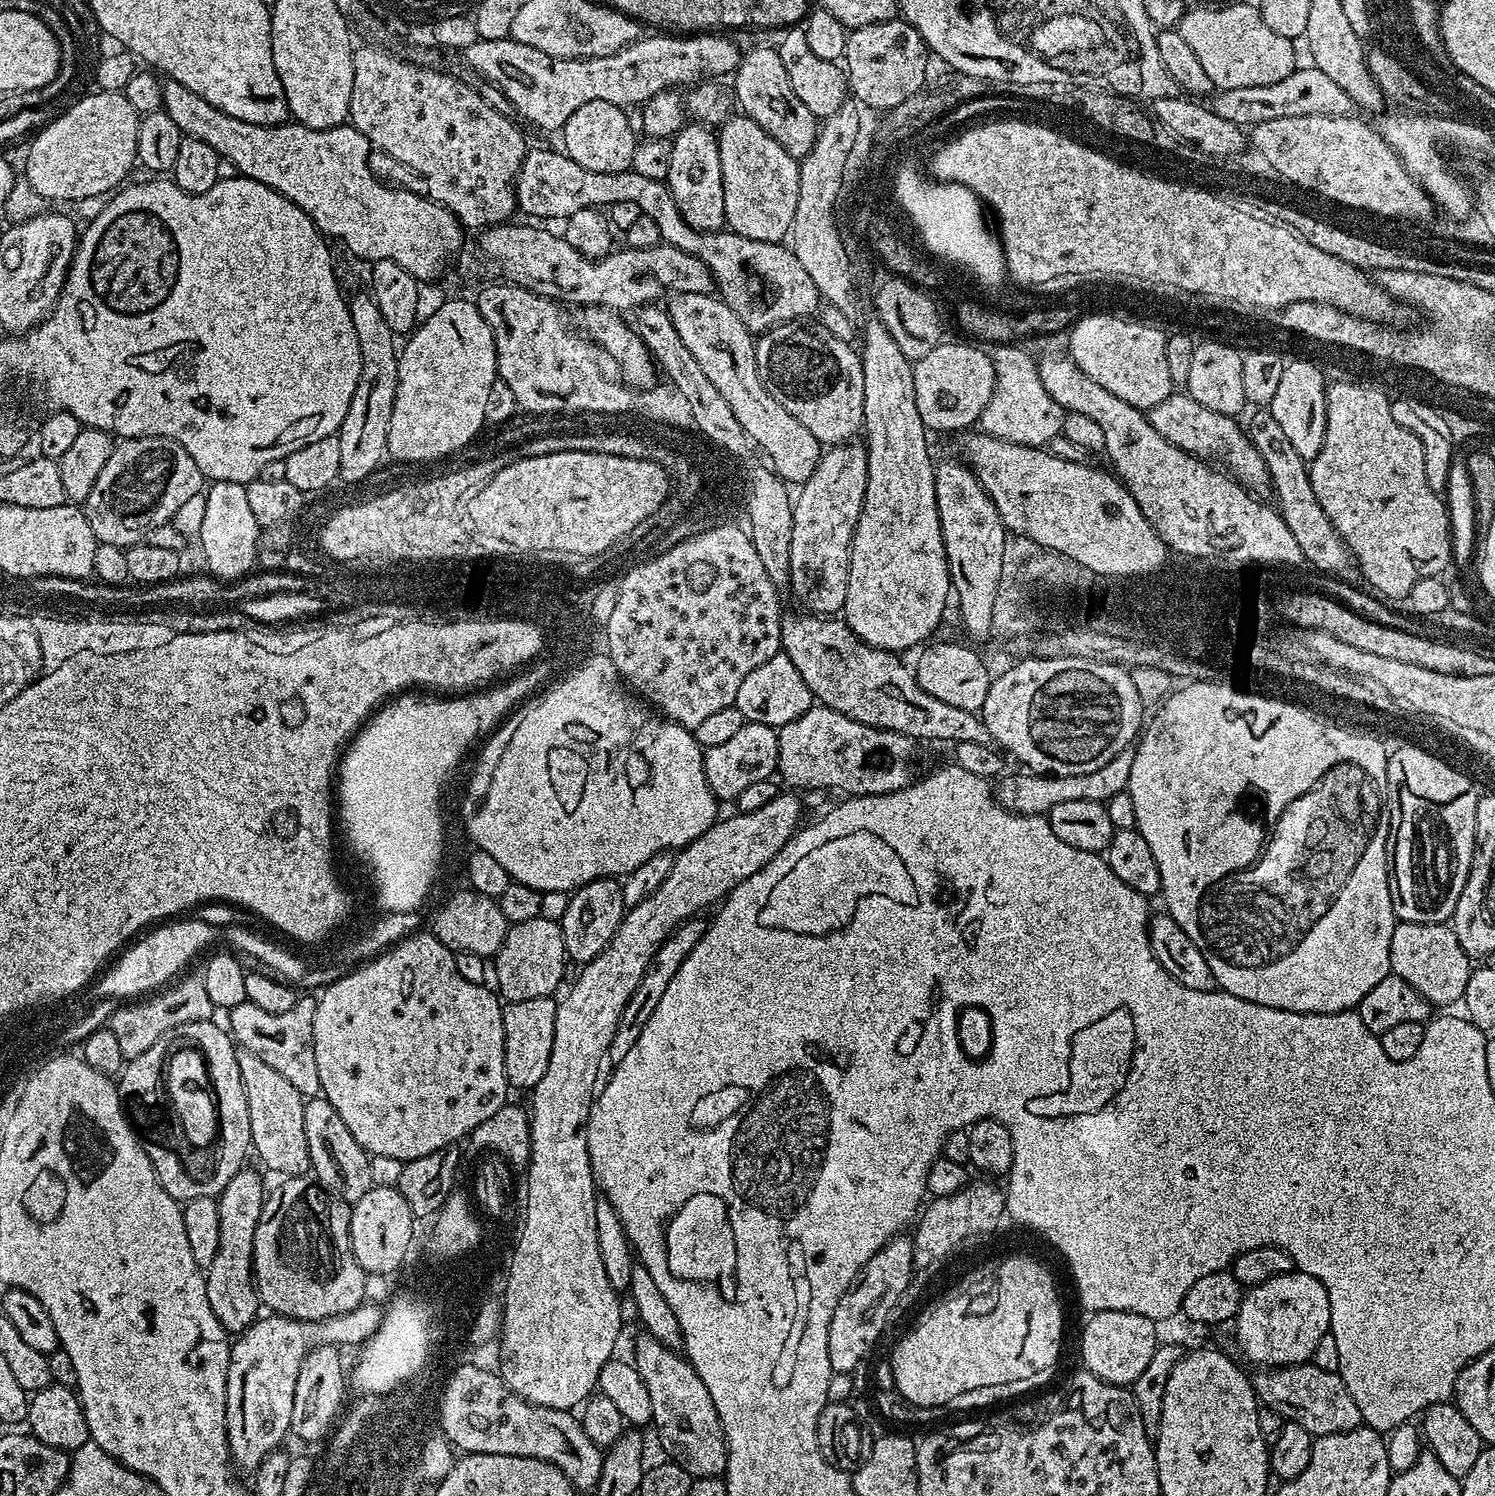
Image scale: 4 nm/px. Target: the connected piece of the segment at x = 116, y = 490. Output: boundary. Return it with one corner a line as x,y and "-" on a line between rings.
133,436
113,447
94,490
83,505
84,514
94,530
97,541
126,549
143,544
154,526
171,522
182,502
194,498
205,487
204,476
194,466
194,458
170,438

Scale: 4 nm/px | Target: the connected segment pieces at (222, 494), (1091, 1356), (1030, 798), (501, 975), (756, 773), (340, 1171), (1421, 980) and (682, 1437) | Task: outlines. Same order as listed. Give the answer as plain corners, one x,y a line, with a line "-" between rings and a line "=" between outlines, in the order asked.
215,482
206,495
205,517
196,537
206,555
206,570
211,577
216,576
225,582
239,580
249,575
257,563
261,526
250,511
243,484
=
1102,1310
1091,1313
1087,1319
1084,1329
1080,1332
1080,1356
1084,1359
1083,1367
1111,1384
1121,1386
1135,1384
1138,1374
1142,1374
1142,1370
1146,1370
1150,1358
1154,1358
1156,1353
1158,1347
1158,1339
1156,1340
1157,1321
1142,1318
1142,1314
1130,1314
1126,1310
=
1126,747
1117,756
1110,758
1110,762
1106,762
1106,766
1102,766
1090,774
1050,776
1033,774
1031,771
1024,770
1021,771
1021,776
1005,775
999,781
1001,784
995,785
994,796
1006,811
1016,812
1019,816
1045,815
1054,806
1058,806
1058,802
1078,802
1079,800
1107,802
1119,792
1127,789
1130,782
1130,766
1134,766
1134,751
1131,747
=
540,915
530,922
513,924
494,957
495,991
508,1002
552,996
564,976
564,960
564,935
557,921
=
745,723
738,734
733,734
727,742
704,749
704,769
706,782
715,794
717,801
735,801
746,786
759,780
772,780
777,771
778,762
778,732
777,729
765,724
=
323,1095
313,1096
305,1099
302,1118
306,1122
306,1146
310,1146
311,1171
314,1176
316,1172
315,1179
341,1200
355,1202
362,1198
362,1194
374,1187
370,1178
370,1154
358,1146
354,1134
350,1134
346,1122
342,1122
342,1117
338,1115
338,1110
334,1110
=
1400,922
1390,938
1391,975
1402,978
1402,982
1410,982
1410,986
1414,986
1414,990
1433,1006
1459,1005
1464,999
1466,982
1473,967
1473,961
1458,942
1458,934
1454,934
1447,923
=
640,1334
636,1340
636,1357
634,1363
642,1382
646,1382
646,1391
650,1394
650,1410
652,1424
660,1435
660,1444
669,1461
682,1470
686,1470
693,1478
698,1476
724,1476
728,1470
728,1443
718,1418
718,1410
714,1410
714,1401
710,1398
710,1390
702,1383
702,1378
694,1370
694,1366
677,1349
668,1348
657,1336

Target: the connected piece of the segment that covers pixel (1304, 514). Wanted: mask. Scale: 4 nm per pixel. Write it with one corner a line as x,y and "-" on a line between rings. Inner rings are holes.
1260,408
1257,409
1257,412
1252,421
1249,422
1248,428
1246,424
1246,434
1251,438
1253,446
1261,454
1263,461
1266,462
1269,481
1272,485
1273,493
1276,492
1278,502
1276,501
1278,511
1282,516
1283,520
1290,527
1290,532
1294,535
1294,538
1297,539
1298,544
1302,548
1302,552
1305,556
1305,559
1313,566
1317,571
1326,573
1326,574
1336,574
1344,569
1347,564
1350,564
1350,553
1348,549
1344,546
1344,541
1341,539
1340,535
1337,534
1336,528
1330,522
1326,512
1321,506
1321,503
1318,502
1317,495
1314,494
1313,484
1309,480
1308,474
1308,464
1298,451
1293,447
1291,441
1287,439
1285,431
1281,429
1280,425
1274,416
1269,412
1269,409

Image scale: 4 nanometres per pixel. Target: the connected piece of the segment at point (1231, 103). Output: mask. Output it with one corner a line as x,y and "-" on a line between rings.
1313,66
1297,67
1296,71
1291,72
1282,82
1266,86
1234,86
1216,95
1210,100
1212,112
1218,114
1218,118
1226,118
1226,122
1234,122
1241,126
1274,122
1274,118
1347,116
1354,108
1346,92
1329,75
1322,74
1322,70

